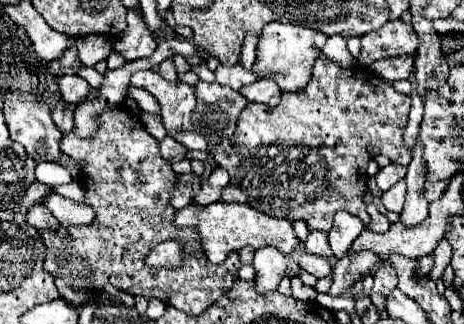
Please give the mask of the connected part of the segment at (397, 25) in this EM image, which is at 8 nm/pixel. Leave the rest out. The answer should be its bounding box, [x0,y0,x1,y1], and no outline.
[362,19,418,65]

